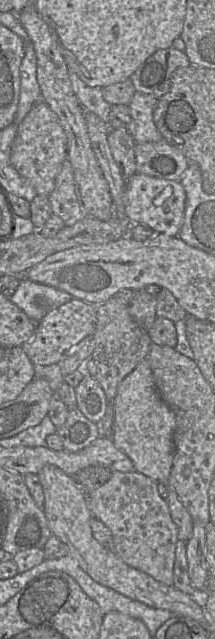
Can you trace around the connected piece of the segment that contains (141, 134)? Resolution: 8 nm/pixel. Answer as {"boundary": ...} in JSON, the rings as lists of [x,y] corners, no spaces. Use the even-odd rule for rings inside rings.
{"boundary":[[[136,91],[128,105],[131,122],[127,130],[136,144],[164,141],[153,120],[153,111],[157,101],[158,99],[150,94]]]}

